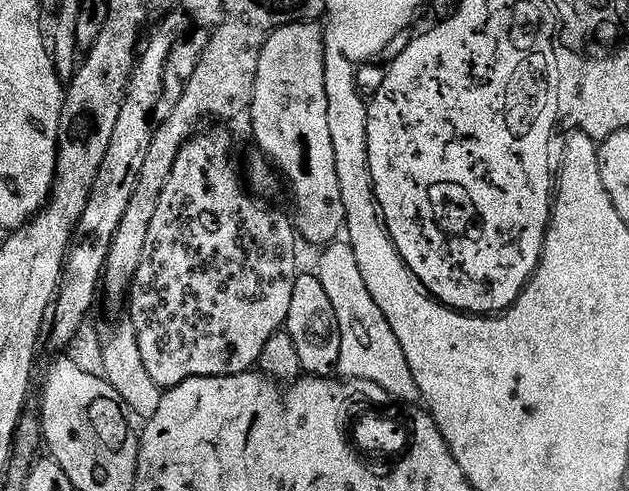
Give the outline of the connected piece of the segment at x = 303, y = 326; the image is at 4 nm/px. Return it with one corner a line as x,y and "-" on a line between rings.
302,272
295,283
295,295
291,295
291,311
287,322
289,338
295,343
301,360
300,368
309,375
325,375
341,357
341,328
335,307
323,291
320,276

